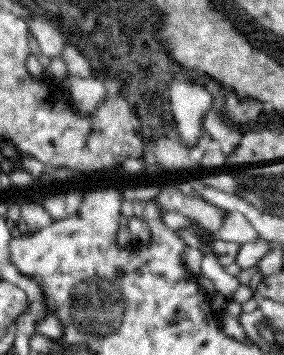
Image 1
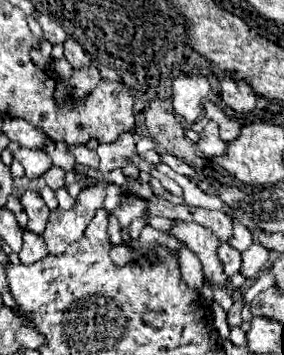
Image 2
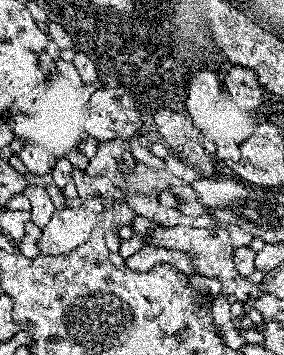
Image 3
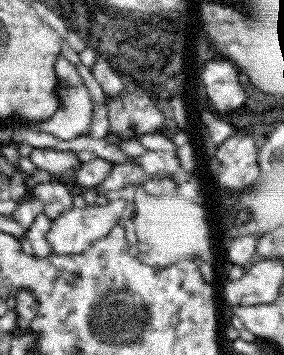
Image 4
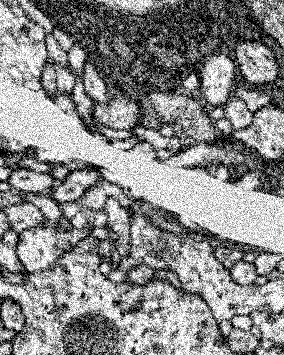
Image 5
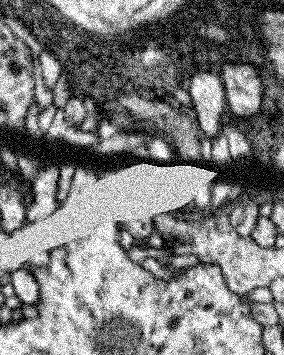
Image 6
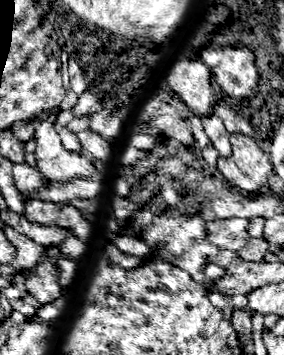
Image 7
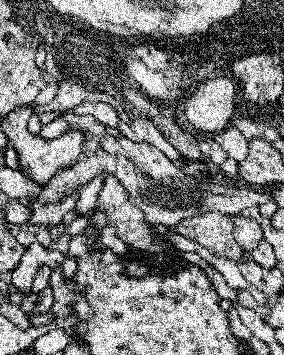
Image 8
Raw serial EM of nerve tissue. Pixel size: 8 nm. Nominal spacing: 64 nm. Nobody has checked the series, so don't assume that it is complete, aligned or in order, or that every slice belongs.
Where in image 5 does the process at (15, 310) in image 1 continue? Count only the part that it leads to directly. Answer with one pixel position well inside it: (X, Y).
(11, 318)

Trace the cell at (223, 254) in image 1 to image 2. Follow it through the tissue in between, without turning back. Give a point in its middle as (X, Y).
(233, 259)

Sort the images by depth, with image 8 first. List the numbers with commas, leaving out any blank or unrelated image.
8, 7, 6, 5, 4, 3, 2, 1

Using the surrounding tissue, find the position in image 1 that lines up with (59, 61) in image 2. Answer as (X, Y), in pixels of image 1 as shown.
(62, 78)

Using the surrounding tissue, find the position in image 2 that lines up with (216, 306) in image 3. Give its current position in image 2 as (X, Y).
(215, 313)

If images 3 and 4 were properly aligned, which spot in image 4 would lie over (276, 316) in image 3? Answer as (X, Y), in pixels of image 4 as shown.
(255, 324)

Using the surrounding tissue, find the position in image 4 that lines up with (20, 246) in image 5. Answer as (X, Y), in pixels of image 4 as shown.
(49, 230)

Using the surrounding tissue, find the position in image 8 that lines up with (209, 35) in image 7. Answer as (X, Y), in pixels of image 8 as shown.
(243, 43)

